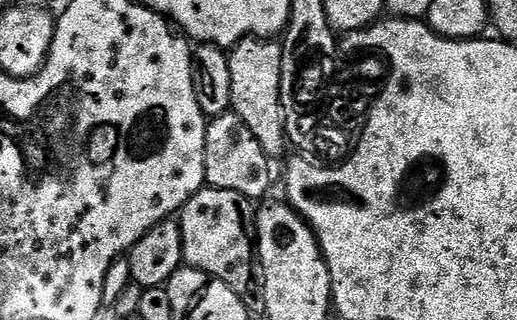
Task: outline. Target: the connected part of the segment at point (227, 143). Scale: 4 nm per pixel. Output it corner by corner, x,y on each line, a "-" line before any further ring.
231,112
211,119
206,132
206,148
204,149
205,183
226,192
238,192
243,198
255,200
260,198
272,186
272,170
270,159
262,152
262,144
254,140
254,134
238,116

